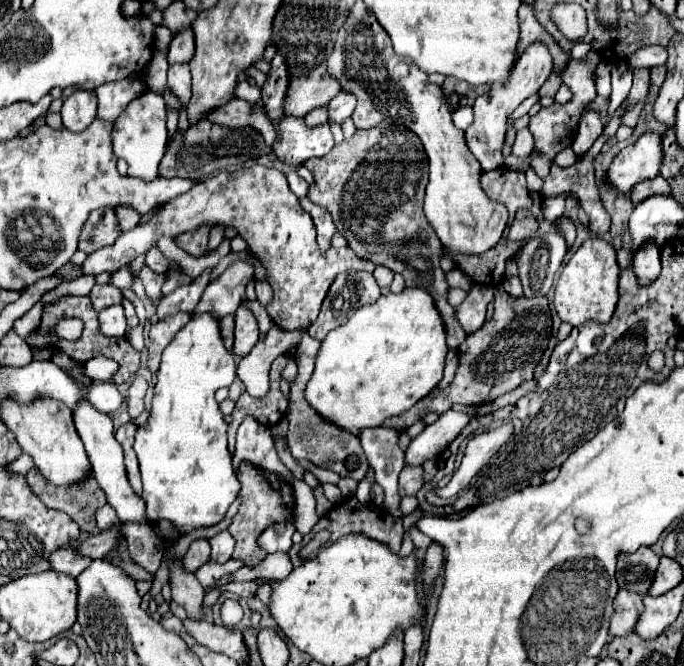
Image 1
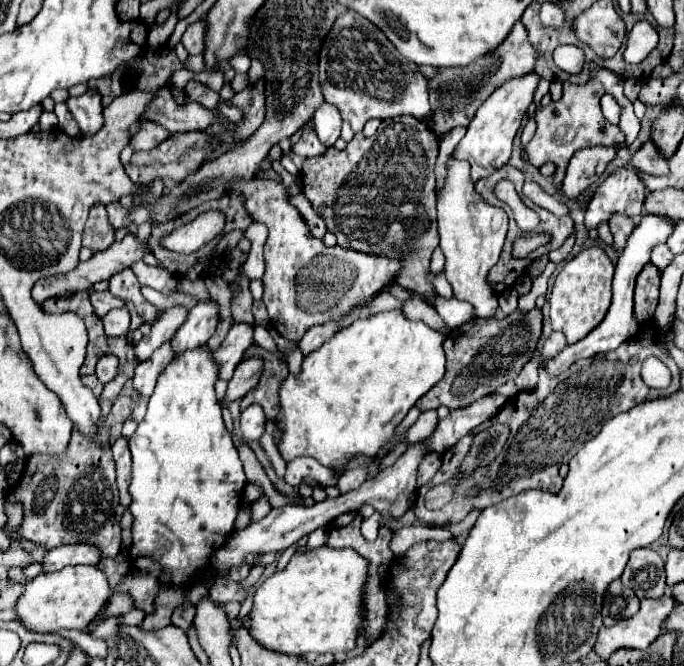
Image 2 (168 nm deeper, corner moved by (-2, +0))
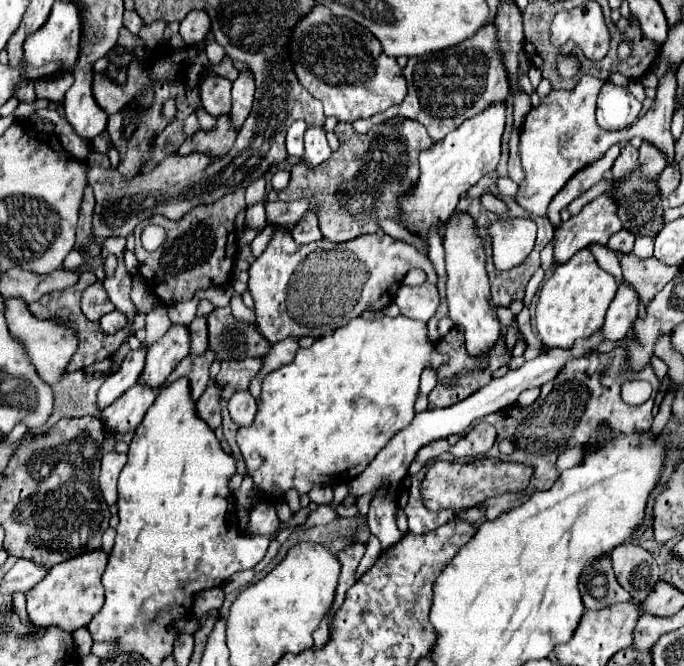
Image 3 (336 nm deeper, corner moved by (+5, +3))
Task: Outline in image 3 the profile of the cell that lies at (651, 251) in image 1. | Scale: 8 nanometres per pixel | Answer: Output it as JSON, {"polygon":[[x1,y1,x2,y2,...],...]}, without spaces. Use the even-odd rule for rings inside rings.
{"polygon":[[621,282,617,288,617,296,613,298,613,304,609,306,609,312,605,316,603,324,605,340,623,338,633,326,633,320,637,320,637,312,639,312,637,290,629,282]]}

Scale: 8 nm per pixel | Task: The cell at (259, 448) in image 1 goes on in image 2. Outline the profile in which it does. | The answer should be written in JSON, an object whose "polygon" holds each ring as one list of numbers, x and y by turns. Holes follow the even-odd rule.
{"polygon":[[256,403,246,407,240,415,240,431,246,439,258,441,264,433,264,423,266,423,266,415,264,415,262,407]]}

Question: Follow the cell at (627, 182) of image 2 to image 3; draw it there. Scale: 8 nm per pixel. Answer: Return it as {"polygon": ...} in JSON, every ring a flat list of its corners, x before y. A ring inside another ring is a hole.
{"polygon":[[609,192,597,196,577,216,571,216,555,232,555,262,567,262,575,252,587,248,591,242,607,244,613,232,621,230,621,220,617,216,617,204]]}

